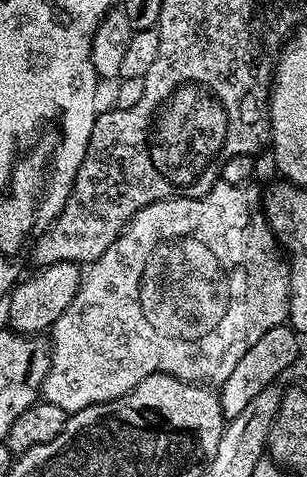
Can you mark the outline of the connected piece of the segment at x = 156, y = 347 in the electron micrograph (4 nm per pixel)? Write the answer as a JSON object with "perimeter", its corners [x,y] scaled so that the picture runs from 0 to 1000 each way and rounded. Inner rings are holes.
{"perimeter":[[[710,382],[674,407],[658,411],[570,411],[557,419],[502,419],[466,440],[453,440],[420,461],[394,486],[355,503],[349,524],[287,556],[267,577],[264,595],[238,631],[218,642],[199,665],[173,677],[166,690],[166,727],[160,734],[160,771],[147,778],[147,797],[134,803],[130,828],[143,845],[176,847],[235,868],[300,847],[332,847],[352,839],[414,826],[453,799],[508,780],[557,784],[586,797],[616,797],[625,805],[717,801],[765,776],[779,751],[844,717],[857,700],[886,688],[912,688],[941,660],[941,558],[919,522],[889,497],[889,484],[863,461],[863,447],[844,434],[844,403],[811,394],[808,384],[736,386]]]}

